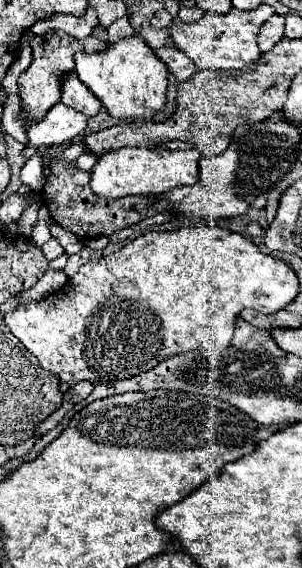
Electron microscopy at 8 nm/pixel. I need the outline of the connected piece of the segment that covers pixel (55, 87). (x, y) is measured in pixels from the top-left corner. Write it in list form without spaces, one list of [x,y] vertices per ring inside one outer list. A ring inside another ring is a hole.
[[[47,31],[45,35],[37,35],[31,41],[33,61],[23,71],[23,75],[19,77],[19,97],[21,97],[21,119],[23,119],[23,125],[25,127],[35,125],[37,121],[41,121],[45,117],[45,113],[55,103],[61,101],[61,79],[75,71],[73,55],[77,51],[81,51],[81,53],[97,53],[97,51],[103,51],[105,47],[107,47],[107,43],[97,39],[97,37],[75,39],[75,37],[67,35],[65,31]]]

